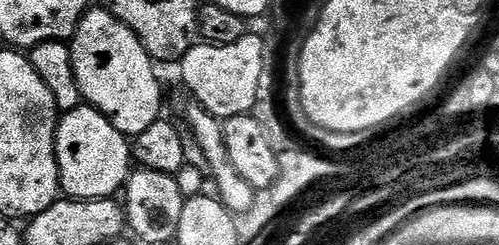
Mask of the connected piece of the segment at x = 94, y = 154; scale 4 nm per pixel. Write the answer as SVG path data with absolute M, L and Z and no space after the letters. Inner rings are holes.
M46 41L34 45L29 56L37 75L49 87L55 108L62 116L55 127L55 154L59 164L59 188L68 198L92 201L102 197L114 198L126 186L133 169L132 142L90 105L81 104L77 79L73 75L71 47L66 41ZM80 105L80 109L75 109Z

